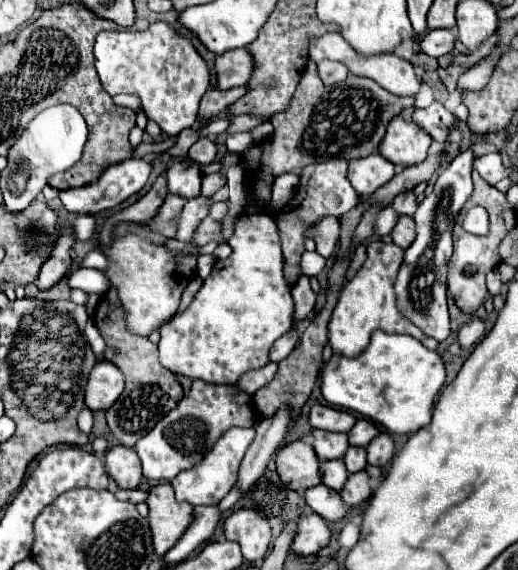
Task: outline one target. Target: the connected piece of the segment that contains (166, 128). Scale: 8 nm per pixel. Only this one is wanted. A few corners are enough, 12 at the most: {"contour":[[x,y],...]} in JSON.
{"contour":[[167,23],[101,31],[109,95],[169,137],[197,121],[209,67]]}

